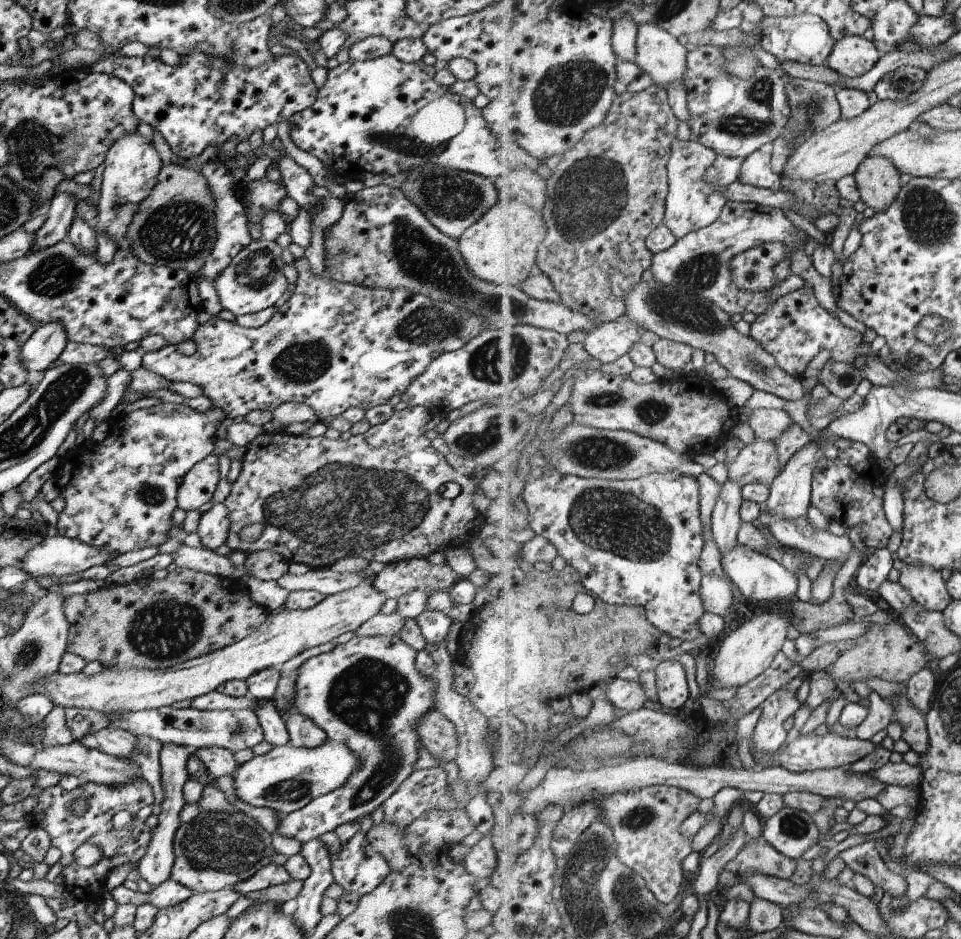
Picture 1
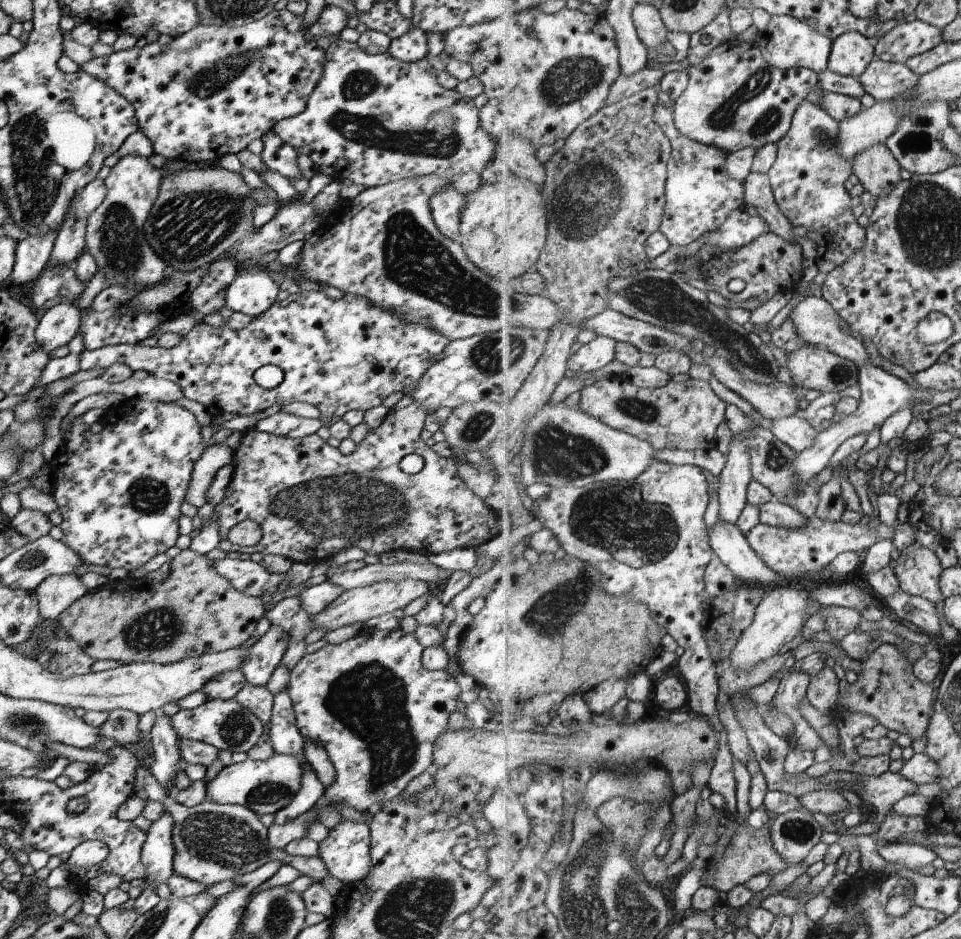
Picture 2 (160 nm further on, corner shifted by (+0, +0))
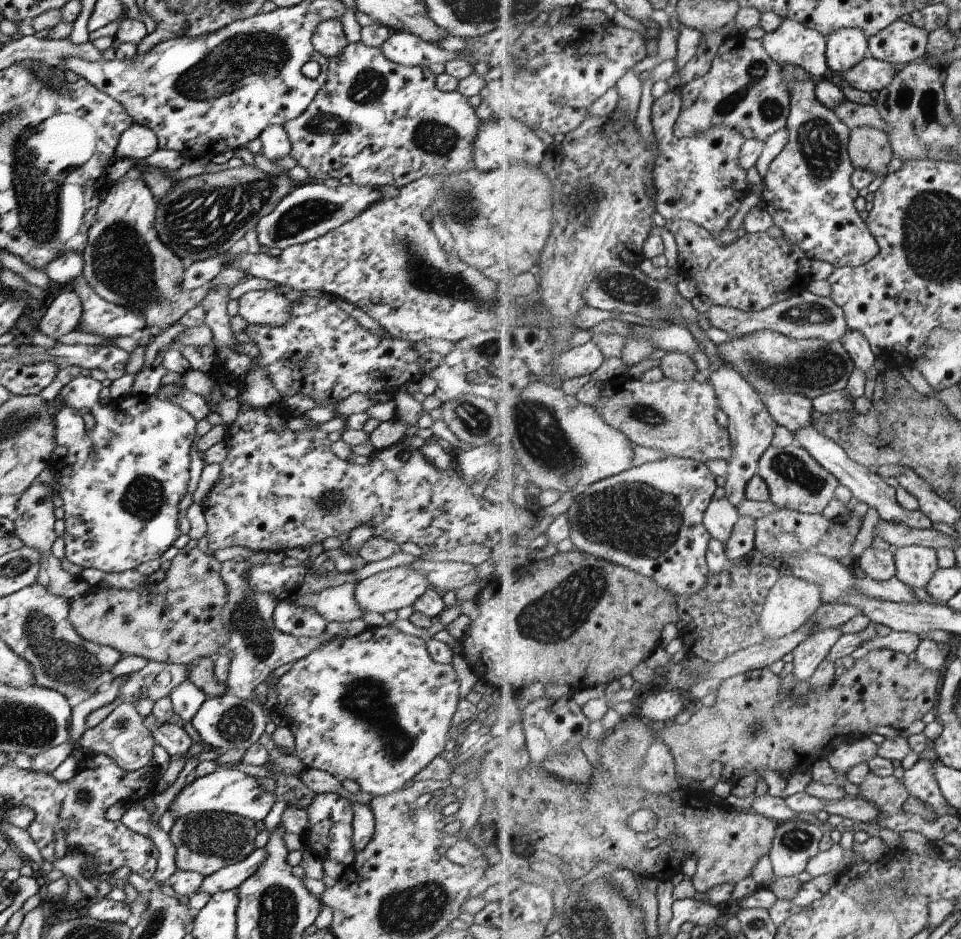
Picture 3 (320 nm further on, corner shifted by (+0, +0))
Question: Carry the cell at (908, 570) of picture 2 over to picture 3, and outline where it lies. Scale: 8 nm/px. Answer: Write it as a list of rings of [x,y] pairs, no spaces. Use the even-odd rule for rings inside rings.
[[[909,545],[898,547],[894,553],[896,577],[910,587],[926,588],[939,568],[937,552],[931,547]]]

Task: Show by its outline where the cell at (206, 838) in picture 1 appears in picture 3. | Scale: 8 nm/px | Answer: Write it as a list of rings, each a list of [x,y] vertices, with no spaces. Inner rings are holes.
[[[193,812],[177,816],[173,820],[168,838],[175,848],[175,868],[197,872],[205,877],[247,858],[254,851],[253,842],[256,835],[255,823],[241,816],[217,812]]]

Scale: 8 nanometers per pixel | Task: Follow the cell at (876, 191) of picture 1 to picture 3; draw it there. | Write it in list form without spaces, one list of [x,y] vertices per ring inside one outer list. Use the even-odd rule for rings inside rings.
[[[872,126],[850,130],[848,151],[856,168],[870,170],[876,176],[887,176],[887,166],[895,157],[889,134]]]

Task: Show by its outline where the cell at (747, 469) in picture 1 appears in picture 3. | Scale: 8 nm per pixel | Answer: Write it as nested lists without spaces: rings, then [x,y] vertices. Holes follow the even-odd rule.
[[[796,443],[783,448],[769,447],[767,452],[757,460],[757,473],[768,482],[770,500],[779,509],[791,509],[802,513],[821,514],[827,508],[827,504],[835,498],[835,491],[840,485],[839,479],[834,474],[831,474],[820,462],[817,462],[805,447]]]

